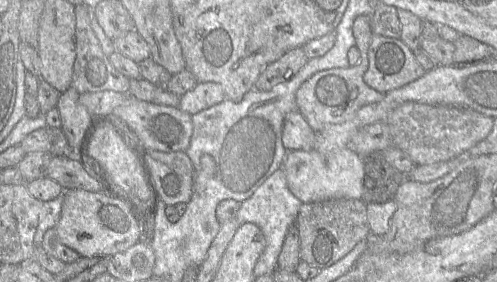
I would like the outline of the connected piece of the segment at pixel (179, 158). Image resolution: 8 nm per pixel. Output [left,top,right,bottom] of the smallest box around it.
[146,150,195,205]

